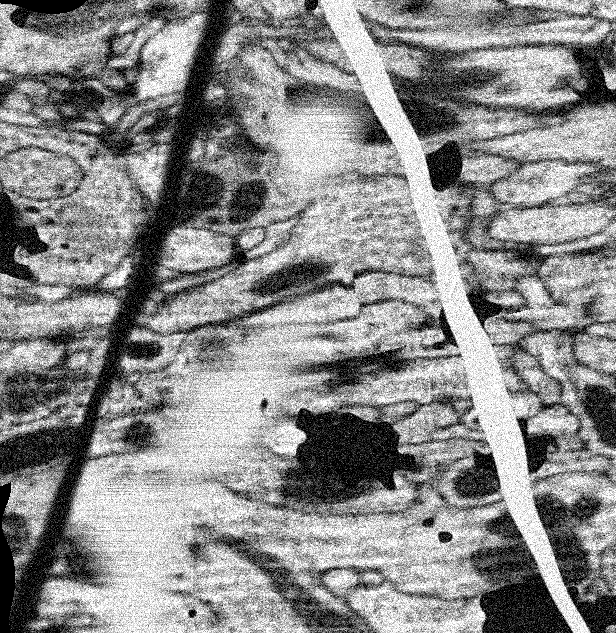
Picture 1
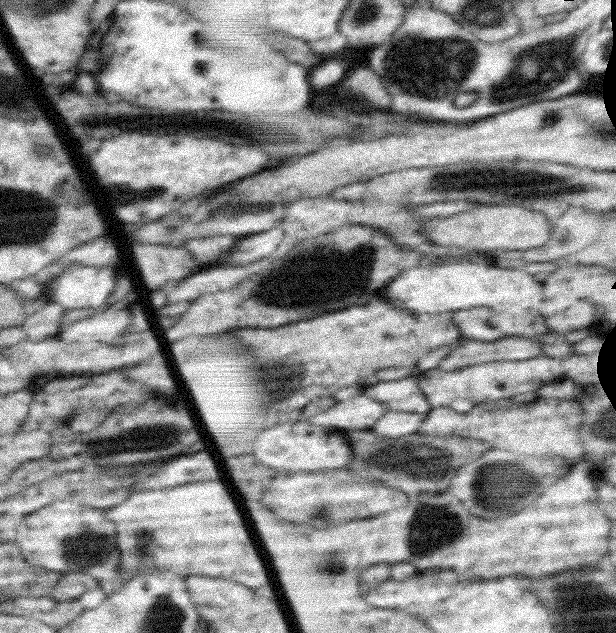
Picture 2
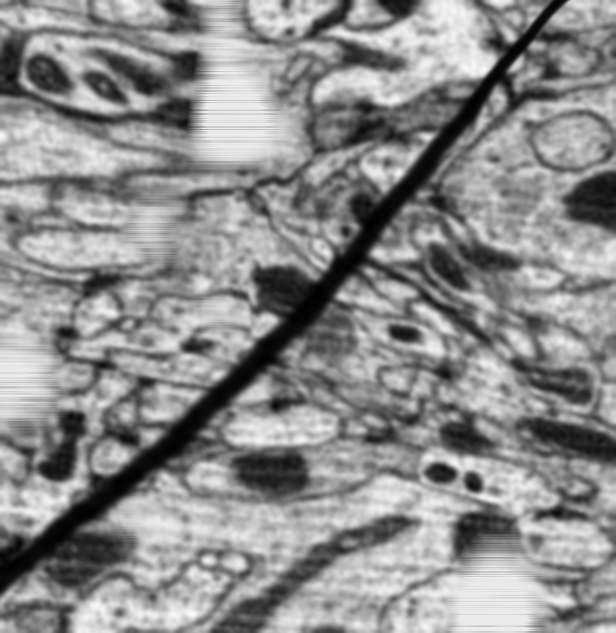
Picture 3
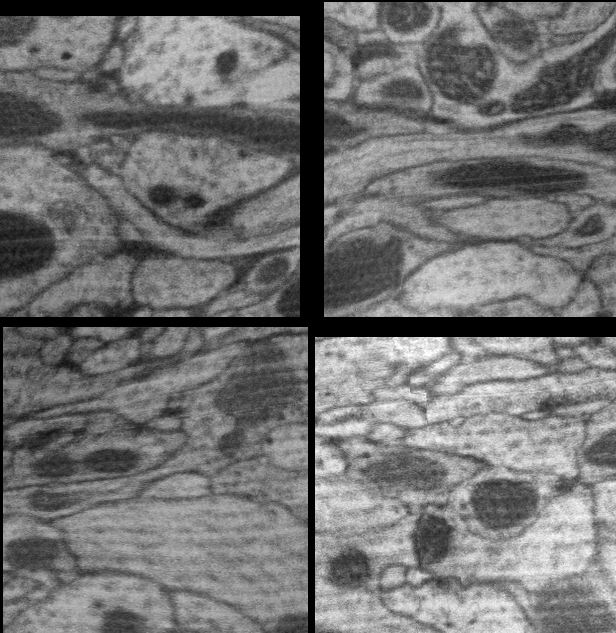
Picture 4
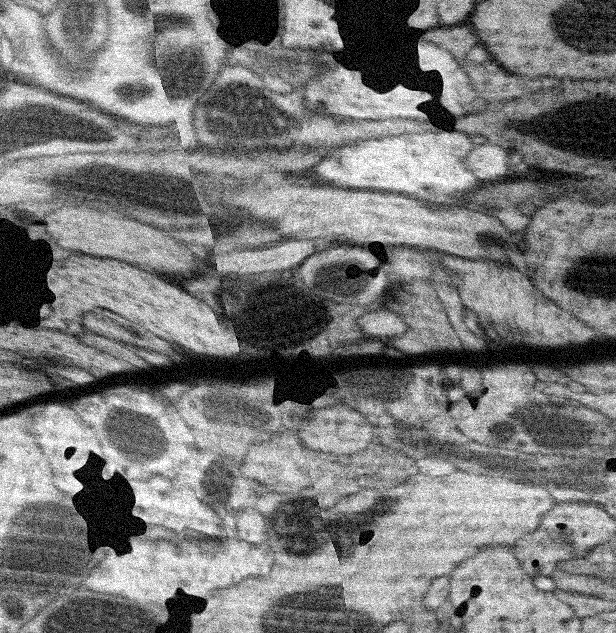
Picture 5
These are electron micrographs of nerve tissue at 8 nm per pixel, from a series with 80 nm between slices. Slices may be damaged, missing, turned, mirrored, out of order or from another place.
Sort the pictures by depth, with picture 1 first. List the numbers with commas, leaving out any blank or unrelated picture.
1, 3, 2, 4, 5

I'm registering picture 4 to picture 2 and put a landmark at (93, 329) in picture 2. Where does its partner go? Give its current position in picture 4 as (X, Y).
(104, 359)

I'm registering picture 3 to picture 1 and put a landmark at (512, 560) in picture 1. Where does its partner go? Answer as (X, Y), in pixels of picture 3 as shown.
(98, 553)

